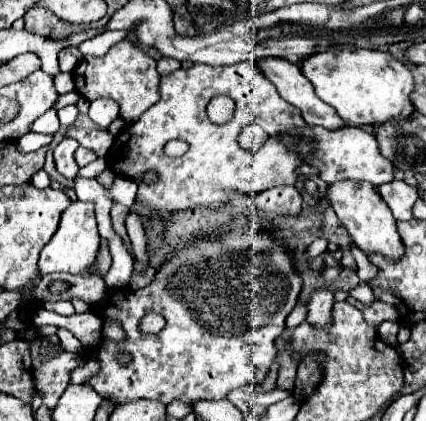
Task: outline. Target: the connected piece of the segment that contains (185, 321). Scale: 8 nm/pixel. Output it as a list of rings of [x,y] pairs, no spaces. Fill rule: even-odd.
[[[239,214],[225,234],[203,236],[203,240],[173,254],[173,258],[157,272],[155,280],[141,290],[109,290],[107,296],[93,308],[103,318],[115,318],[123,322],[127,340],[123,344],[101,342],[89,352],[101,362],[101,372],[87,384],[93,386],[103,398],[113,398],[115,404],[125,404],[137,398],[153,398],[163,404],[171,400],[221,400],[233,388],[247,384],[261,384],[275,358],[275,338],[285,330],[285,318],[297,304],[301,290],[301,278],[293,270],[287,250],[263,234],[265,222],[257,216]],[[149,312],[161,314],[167,324],[157,334],[145,334],[139,330],[141,318]],[[129,354],[129,364],[119,364],[117,356]]]

